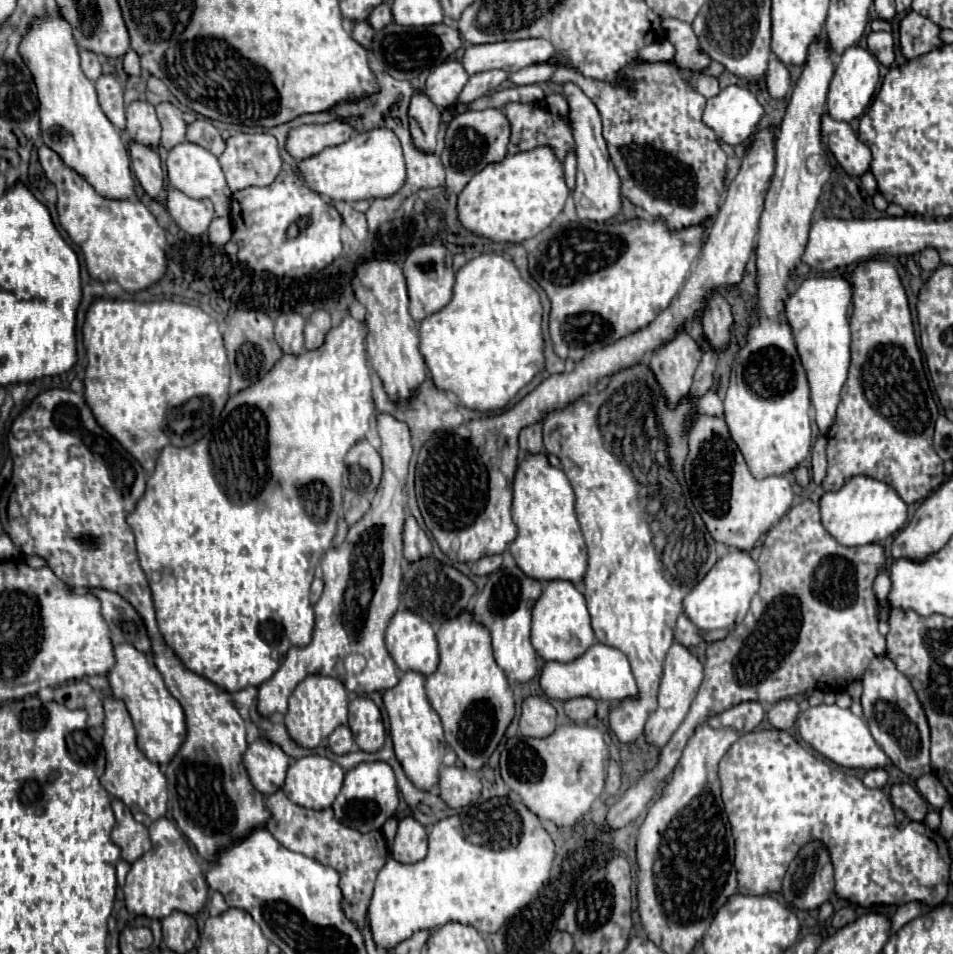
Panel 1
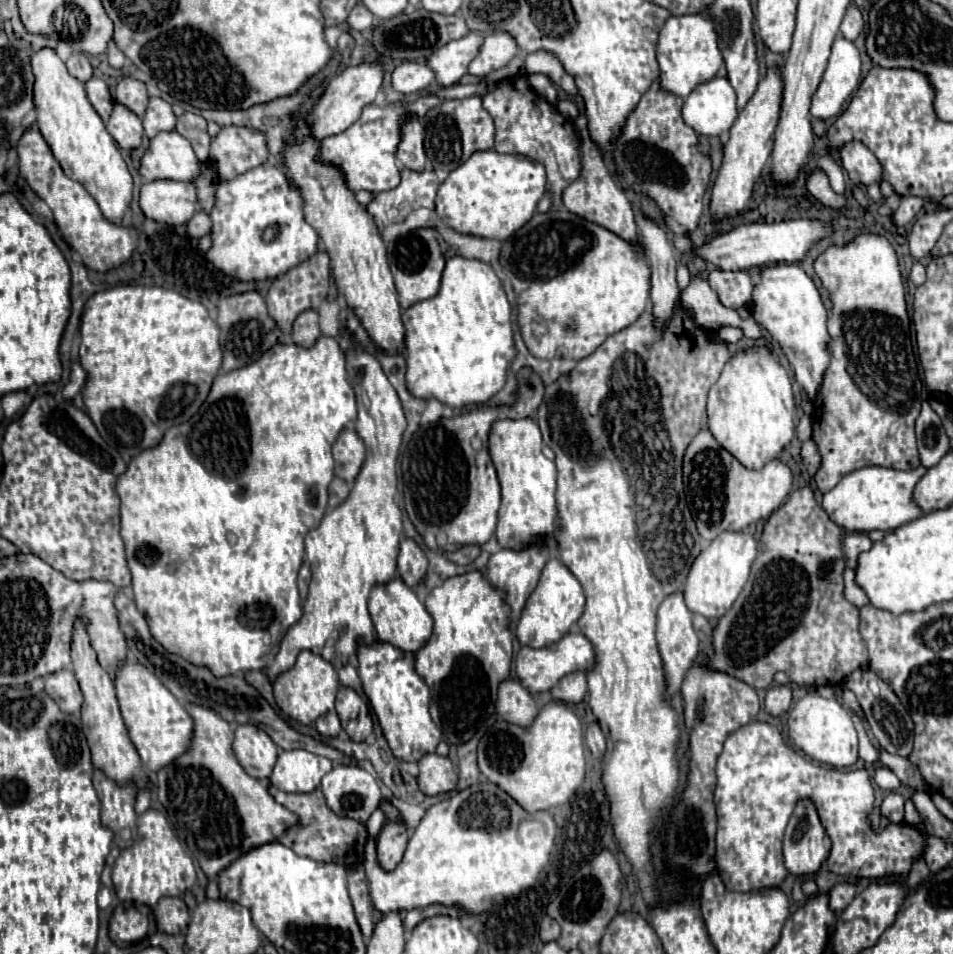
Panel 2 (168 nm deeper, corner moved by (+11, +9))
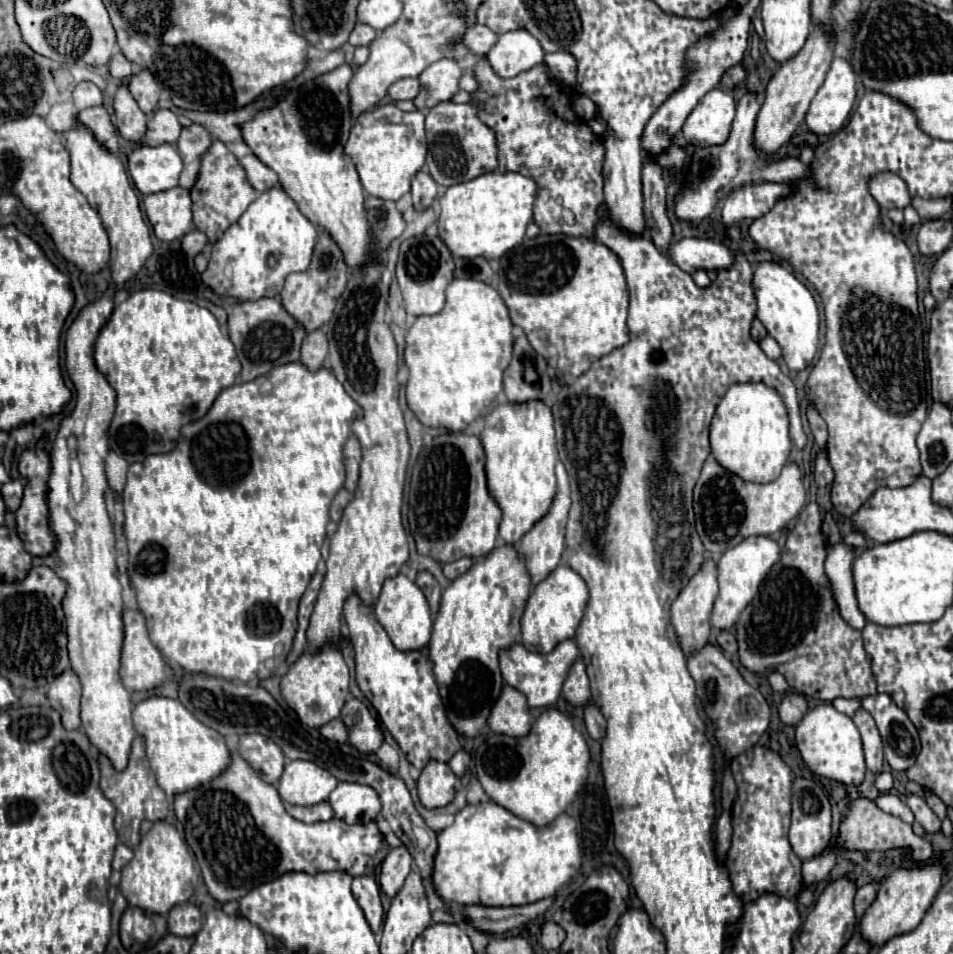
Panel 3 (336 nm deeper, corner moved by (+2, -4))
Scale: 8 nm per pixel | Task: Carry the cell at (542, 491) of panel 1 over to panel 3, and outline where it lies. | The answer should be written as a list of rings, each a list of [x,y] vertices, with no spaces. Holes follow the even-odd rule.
[[[544,400],[496,404],[484,416],[480,440],[486,452],[484,470],[488,490],[502,510],[500,536],[504,542],[516,544],[522,534],[526,534],[526,530],[534,526],[542,514],[546,514],[556,494],[554,464],[558,460],[558,450],[552,410]]]

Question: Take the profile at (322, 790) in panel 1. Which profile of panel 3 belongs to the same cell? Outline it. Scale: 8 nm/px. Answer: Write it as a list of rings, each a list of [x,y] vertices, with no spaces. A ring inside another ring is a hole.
[[[288,760],[286,770],[276,784],[280,798],[288,804],[318,804],[328,800],[338,780],[308,760]]]

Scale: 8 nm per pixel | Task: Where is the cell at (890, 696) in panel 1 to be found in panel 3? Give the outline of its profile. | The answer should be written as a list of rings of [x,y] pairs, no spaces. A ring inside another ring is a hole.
[[[874,694],[862,700],[862,708],[876,720],[884,742],[884,758],[892,770],[908,770],[920,752],[920,738],[902,708],[888,694]]]

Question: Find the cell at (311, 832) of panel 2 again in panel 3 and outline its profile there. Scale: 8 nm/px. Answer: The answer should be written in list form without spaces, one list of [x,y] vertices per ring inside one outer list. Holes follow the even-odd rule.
[[[320,802],[314,806],[290,806],[288,814],[300,822],[320,822],[320,820],[330,820],[334,816],[328,802]]]

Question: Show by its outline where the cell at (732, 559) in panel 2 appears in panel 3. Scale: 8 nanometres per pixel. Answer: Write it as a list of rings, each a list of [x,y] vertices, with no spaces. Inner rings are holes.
[[[750,536],[746,540],[742,540],[738,546],[726,550],[722,554],[722,558],[718,560],[718,586],[720,586],[720,594],[714,602],[714,610],[712,610],[712,626],[716,626],[718,630],[730,630],[742,610],[750,604],[750,600],[754,598],[754,594],[758,592],[762,580],[766,578],[766,574],[770,572],[770,568],[780,560],[780,546],[776,540],[768,538],[768,536]]]

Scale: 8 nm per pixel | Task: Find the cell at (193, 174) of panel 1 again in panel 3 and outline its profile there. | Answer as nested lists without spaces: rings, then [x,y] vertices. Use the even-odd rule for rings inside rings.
[[[146,146],[132,150],[128,154],[128,172],[142,194],[152,194],[178,186],[178,176],[182,172],[182,158],[176,146]]]

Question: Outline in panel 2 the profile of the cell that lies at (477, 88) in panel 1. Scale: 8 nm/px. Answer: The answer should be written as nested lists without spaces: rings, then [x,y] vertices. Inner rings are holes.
[[[507,33],[487,35],[485,45],[481,47],[481,53],[469,63],[469,73],[475,77],[485,77],[487,73],[501,69],[503,65],[509,63],[511,57],[517,55],[513,53],[513,45],[517,43]]]

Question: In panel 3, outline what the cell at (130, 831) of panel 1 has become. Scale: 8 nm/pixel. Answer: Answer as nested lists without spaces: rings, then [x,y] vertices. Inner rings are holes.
[[[136,736],[132,742],[132,750],[130,750],[130,758],[128,758],[128,766],[118,772],[112,762],[106,756],[100,756],[100,788],[104,792],[104,796],[114,804],[116,808],[116,832],[122,844],[134,848],[140,842],[140,822],[142,820],[150,820],[150,822],[158,822],[164,820],[168,816],[168,798],[166,794],[160,790],[160,786],[156,784],[156,776],[150,770],[146,752],[144,752],[144,738]]]

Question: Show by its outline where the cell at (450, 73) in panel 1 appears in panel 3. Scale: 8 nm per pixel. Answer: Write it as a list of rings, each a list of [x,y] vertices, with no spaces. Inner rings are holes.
[[[402,78],[388,88],[388,96],[392,100],[414,100],[420,90],[418,78]]]

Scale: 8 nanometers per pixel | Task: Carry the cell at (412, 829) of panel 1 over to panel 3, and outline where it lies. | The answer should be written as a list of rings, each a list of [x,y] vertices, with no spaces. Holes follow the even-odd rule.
[[[400,846],[400,848],[392,848],[390,854],[384,858],[382,862],[382,870],[380,870],[380,888],[388,898],[394,898],[398,894],[398,890],[404,886],[406,876],[412,870],[412,856],[408,852],[408,848]]]

